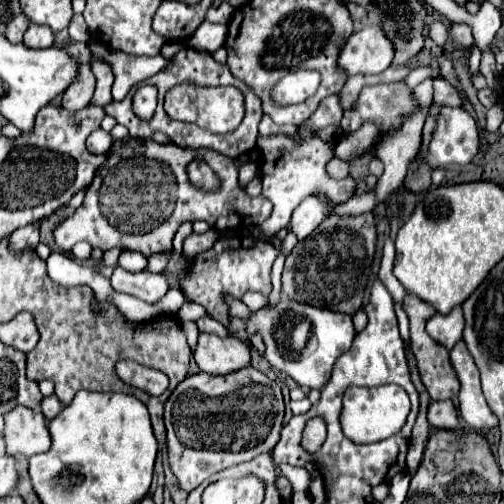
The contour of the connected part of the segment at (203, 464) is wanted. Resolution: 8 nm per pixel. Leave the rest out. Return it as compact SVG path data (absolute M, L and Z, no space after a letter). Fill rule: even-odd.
M246 366L226 376L210 376L204 372L190 374L186 376L184 382L176 386L176 390L170 394L170 398L164 404L170 468L174 476L178 478L180 486L186 492L192 492L204 480L208 480L208 474L216 474L224 468L250 462L258 454L274 448L276 442L280 440L282 420L284 420L284 402L282 402L280 386L278 382L268 378L264 372L258 372L256 368ZM256 438L266 438L270 444L260 444Z

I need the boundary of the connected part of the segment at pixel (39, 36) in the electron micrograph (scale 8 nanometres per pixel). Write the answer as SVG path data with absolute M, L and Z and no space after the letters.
M30 24L30 28L24 34L24 44L28 48L48 48L54 44L54 34L48 26Z

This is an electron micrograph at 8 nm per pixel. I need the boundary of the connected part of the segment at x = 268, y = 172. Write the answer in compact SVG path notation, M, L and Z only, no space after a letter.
M306 126L298 128L300 134L300 142L296 142L292 136L284 136L284 134L274 134L274 136L266 136L266 138L258 138L256 148L260 150L260 156L264 158L268 152L278 150L278 158L274 162L272 168L260 168L260 178L262 178L262 194L274 204L272 216L260 226L262 232L266 234L276 234L278 230L286 228L292 216L292 210L308 196L312 196L314 192L324 192L330 200L334 202L346 202L350 200L352 194L356 194L356 182L354 178L344 178L344 180L336 180L330 178L326 172L326 164L334 158L334 142L324 142L316 136L314 130L308 130Z

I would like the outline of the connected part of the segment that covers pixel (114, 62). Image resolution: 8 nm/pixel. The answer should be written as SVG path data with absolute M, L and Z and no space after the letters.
M94 40L88 42L88 48L94 54L94 58L106 62L112 68L112 74L114 74L112 98L114 100L122 100L134 84L154 76L158 70L162 70L164 66L168 66L172 62L172 58L166 58L162 54L158 54L154 58L128 56L128 54L122 54L120 50L106 48L104 44L94 42Z

